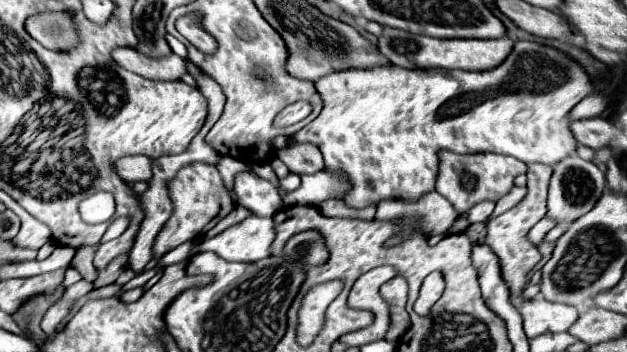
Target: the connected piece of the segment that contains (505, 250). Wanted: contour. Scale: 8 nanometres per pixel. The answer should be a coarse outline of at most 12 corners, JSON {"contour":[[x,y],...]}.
{"contour":[[529,164],[527,196],[487,222],[511,298],[541,260],[527,240],[547,212],[553,168]]}

